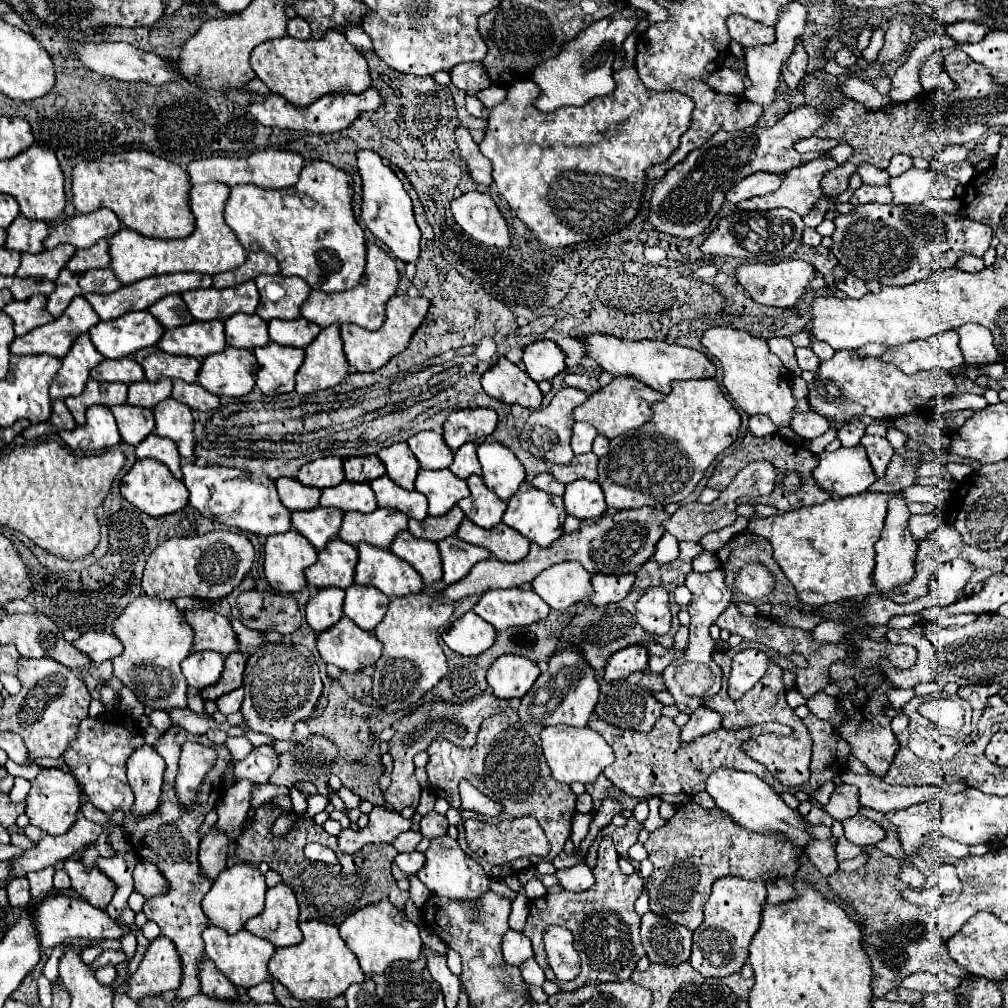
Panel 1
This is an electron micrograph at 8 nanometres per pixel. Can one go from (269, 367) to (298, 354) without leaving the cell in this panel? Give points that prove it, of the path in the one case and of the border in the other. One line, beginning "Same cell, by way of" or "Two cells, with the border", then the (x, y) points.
Same cell, by way of (283, 374)

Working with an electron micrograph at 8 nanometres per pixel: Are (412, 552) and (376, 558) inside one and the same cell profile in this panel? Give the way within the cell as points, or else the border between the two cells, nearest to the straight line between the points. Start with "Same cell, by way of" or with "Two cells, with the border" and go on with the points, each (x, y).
Two cells, with the border (389, 549), (396, 557), (407, 561), (416, 569), (425, 586)

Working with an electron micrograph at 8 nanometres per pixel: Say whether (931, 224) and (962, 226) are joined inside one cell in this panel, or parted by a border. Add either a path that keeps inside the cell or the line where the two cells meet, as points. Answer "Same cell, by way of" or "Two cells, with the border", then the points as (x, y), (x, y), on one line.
Same cell, by way of (944, 217)

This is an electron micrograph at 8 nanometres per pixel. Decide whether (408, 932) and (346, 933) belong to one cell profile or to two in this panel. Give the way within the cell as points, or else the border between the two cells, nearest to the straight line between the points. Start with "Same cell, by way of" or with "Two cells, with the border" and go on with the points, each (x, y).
Same cell, by way of (377, 938)

